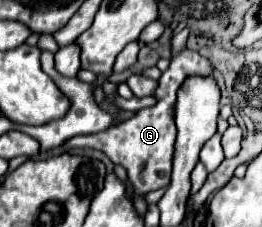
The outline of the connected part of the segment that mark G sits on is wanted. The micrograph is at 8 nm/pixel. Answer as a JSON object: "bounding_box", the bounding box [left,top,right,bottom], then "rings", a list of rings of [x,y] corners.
{"bounding_box":[31,30,214,206],"rings":[[[182,30],[170,42],[172,62],[170,62],[170,68],[166,72],[162,72],[162,76],[158,78],[158,86],[152,94],[156,98],[154,106],[138,110],[132,118],[124,120],[122,124],[118,124],[114,128],[108,128],[108,130],[98,132],[98,134],[74,136],[63,146],[53,148],[47,152],[40,152],[32,156],[31,159],[45,160],[72,148],[96,148],[96,150],[102,150],[114,164],[122,164],[126,168],[128,180],[134,188],[136,202],[140,206],[144,202],[146,192],[166,188],[168,186],[168,176],[170,176],[170,170],[172,170],[172,148],[174,148],[174,140],[176,140],[176,124],[174,124],[176,92],[186,78],[190,78],[190,76],[212,76],[212,72],[214,72],[212,64],[204,56],[186,48],[186,36],[188,36],[188,32]]]}

